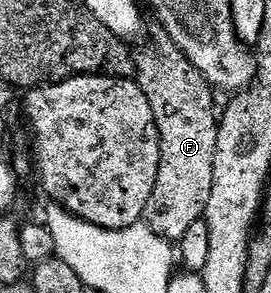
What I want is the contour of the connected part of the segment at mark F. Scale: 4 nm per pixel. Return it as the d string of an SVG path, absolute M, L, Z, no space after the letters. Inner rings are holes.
M156 42L141 54L137 53L135 60L134 81L140 85L142 92L146 92L146 100L150 100L150 112L154 112L154 124L160 137L158 180L154 180L154 192L150 196L150 204L146 204L143 221L159 238L176 244L195 221L203 219L206 204L210 204L210 188L214 188L214 156L218 144L218 114L212 111L214 90L173 42Z

